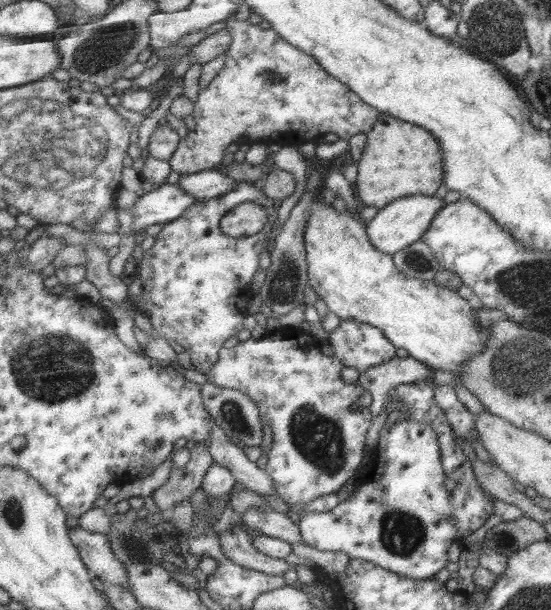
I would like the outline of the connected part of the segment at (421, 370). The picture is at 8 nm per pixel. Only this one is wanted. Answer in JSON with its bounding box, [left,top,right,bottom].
[357,359,433,415]

